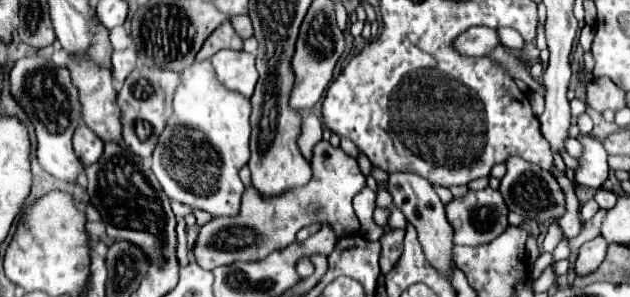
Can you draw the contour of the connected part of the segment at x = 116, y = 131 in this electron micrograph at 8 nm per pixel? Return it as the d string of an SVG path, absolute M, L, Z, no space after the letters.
M67 63L67 67L75 87L79 89L85 125L103 141L117 141L121 137L121 127L111 73L87 67L87 63Z

